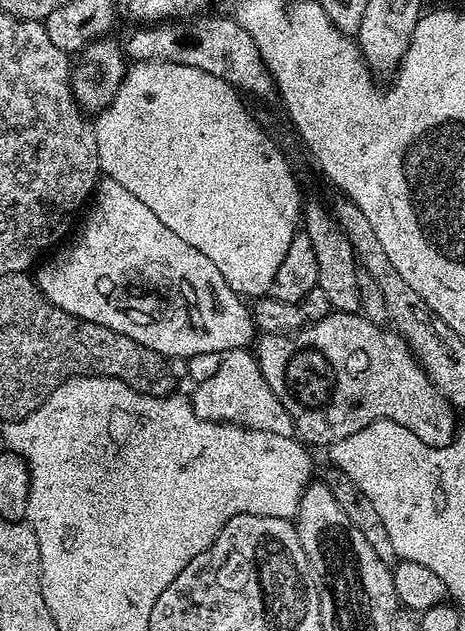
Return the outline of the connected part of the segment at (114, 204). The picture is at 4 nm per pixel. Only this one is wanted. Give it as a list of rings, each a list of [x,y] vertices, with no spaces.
[[[102,178],[91,196],[88,211],[89,216],[77,240],[66,251],[58,250],[58,255],[50,263],[42,262],[36,268],[35,282],[47,301],[77,319],[103,325],[117,335],[131,337],[162,357],[174,355],[181,361],[188,361],[192,355],[201,353],[221,355],[254,342],[255,326],[250,308],[234,291],[233,284],[225,280],[223,273],[219,273],[219,269],[215,269],[213,262],[203,257],[199,249],[171,233],[171,229],[167,229],[167,225],[163,225],[163,221],[159,221],[159,217],[155,217],[139,197],[135,197],[135,193],[127,193],[127,189],[114,179]]]

